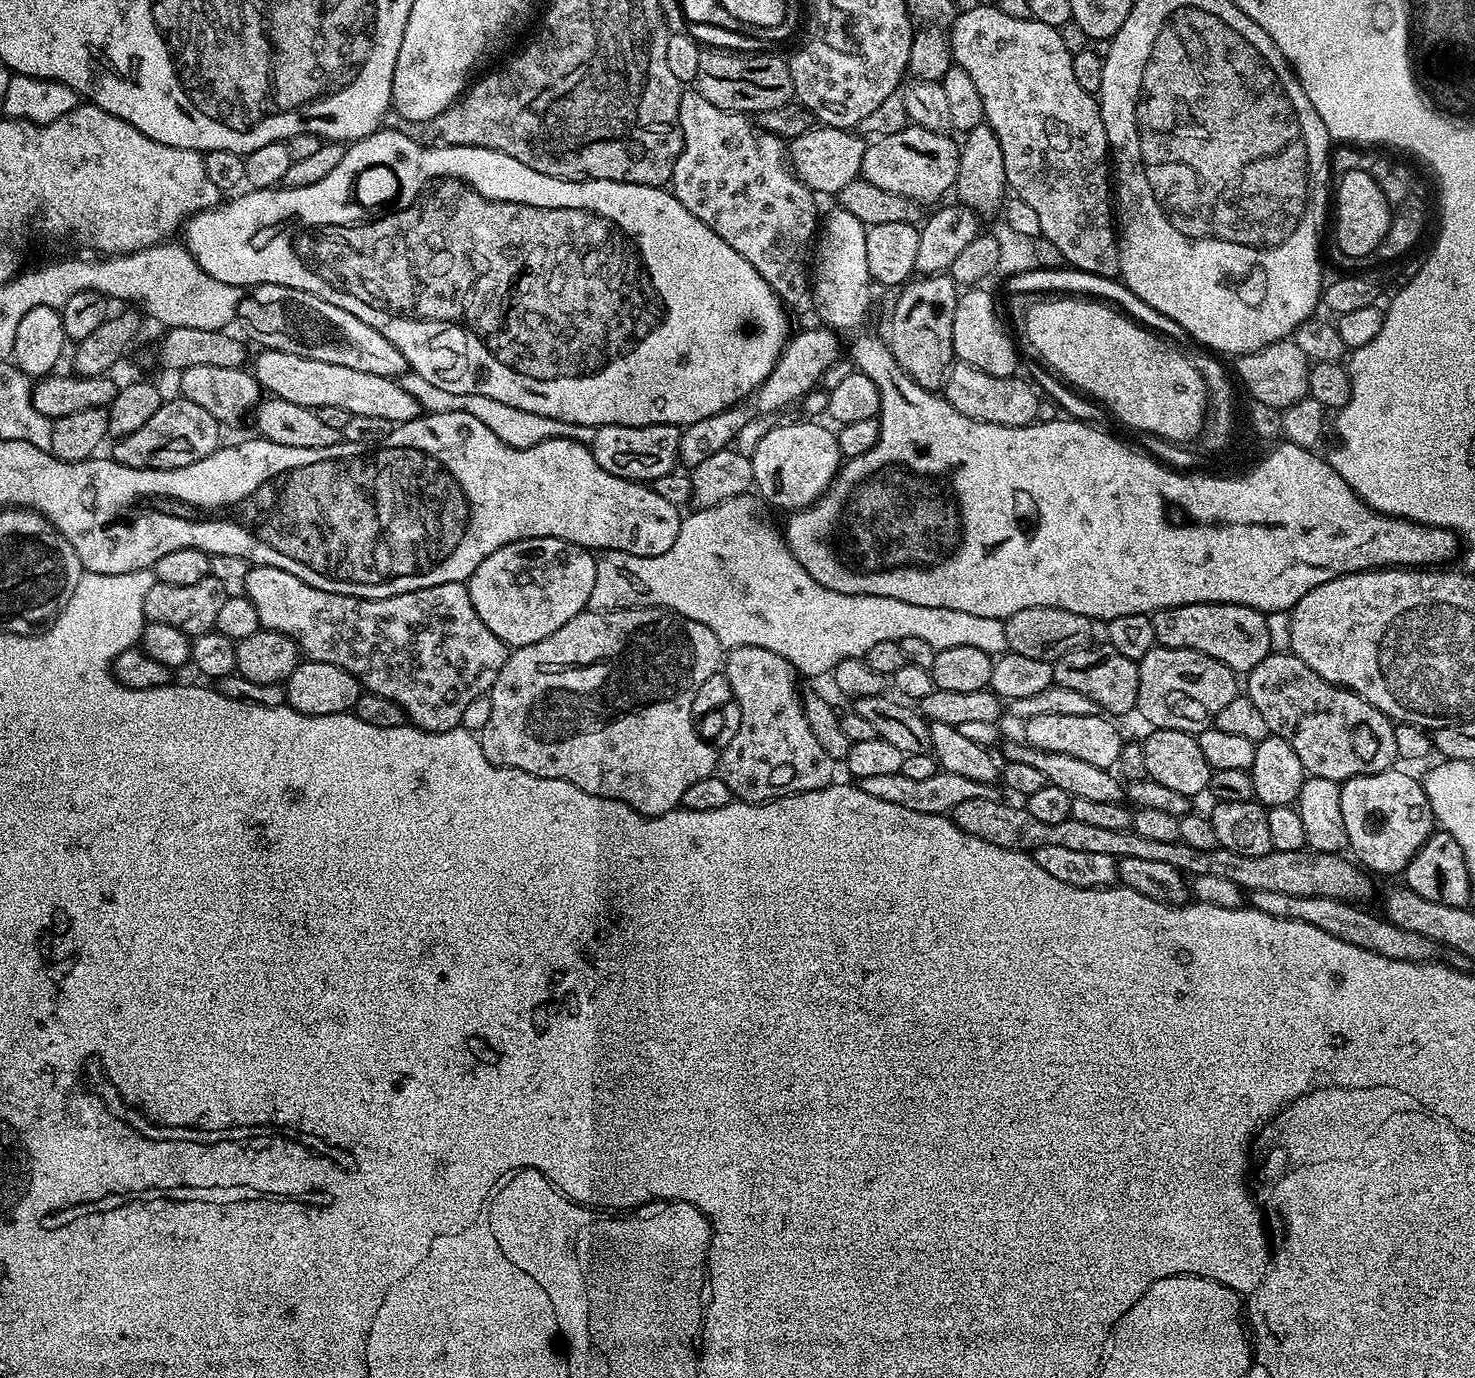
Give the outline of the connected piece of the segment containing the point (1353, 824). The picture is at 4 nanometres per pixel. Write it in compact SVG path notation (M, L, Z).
M1396 771L1355 776L1340 784L1348 848L1353 852L1351 855L1377 877L1403 873L1410 858L1418 854L1434 831L1432 807L1424 793L1423 783L1408 772Z

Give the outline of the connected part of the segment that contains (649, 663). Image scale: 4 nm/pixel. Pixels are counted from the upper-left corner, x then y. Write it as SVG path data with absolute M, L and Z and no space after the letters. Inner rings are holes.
M664 608L585 610L570 618L566 626L558 626L554 634L530 646L513 648L509 651L508 660L502 666L490 693L492 705L488 708L488 721L485 722L484 729L478 732L482 754L486 754L486 758L492 764L503 768L517 768L538 778L565 780L586 790L586 794L620 800L623 804L638 810L643 816L661 816L680 804L682 794L686 794L686 790L693 782L698 782L717 771L717 749L700 736L697 721L692 715L692 707L694 693L697 692L698 686L702 686L702 682L706 682L710 674L721 671L721 668L722 645L718 642L714 630L710 630L710 626L702 626L702 622L694 622L690 618L680 616L677 612L668 612Z

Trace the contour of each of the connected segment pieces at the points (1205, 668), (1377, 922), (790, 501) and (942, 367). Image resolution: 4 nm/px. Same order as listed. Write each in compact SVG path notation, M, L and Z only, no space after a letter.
M1155 647L1138 661L1138 698L1135 711L1153 729L1182 730L1199 734L1213 727L1218 710L1222 710L1238 694L1237 673L1230 666L1198 654L1198 650Z
M1254 890L1250 893L1250 904L1251 907L1262 910L1262 914L1270 914L1270 918L1310 922L1310 926L1318 926L1318 930L1326 930L1326 934L1334 934L1334 938L1350 942L1350 946L1374 950L1374 954L1382 954L1391 960L1415 960L1418 964L1426 964L1441 959L1442 945L1434 942L1434 938L1426 938L1426 934L1414 934L1414 930L1402 930L1402 926L1394 926L1394 922L1385 920L1383 915L1376 913L1375 916L1374 913L1367 912L1367 907L1359 904L1321 896L1278 894L1275 890Z
M780 424L757 442L750 457L753 485L760 487L761 498L787 510L812 507L836 479L842 463L836 432L820 424Z
M948 274L920 276L909 279L899 292L900 297L892 308L890 347L894 358L923 388L943 389L948 370L956 360L954 310L960 300L958 284Z

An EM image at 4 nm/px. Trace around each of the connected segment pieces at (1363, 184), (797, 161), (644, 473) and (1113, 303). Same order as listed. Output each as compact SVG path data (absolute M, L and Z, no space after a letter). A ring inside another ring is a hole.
M1353 166L1343 173L1340 185L1334 188L1334 212L1336 208L1336 244L1344 256L1369 256L1375 253L1382 238L1392 225L1393 205L1367 170Z
M814 126L800 136L795 136L787 145L786 151L793 172L808 188L817 194L838 194L850 181L860 176L865 147L865 137L855 131Z
M603 424L596 429L591 444L594 462L618 478L654 482L662 474L670 474L678 464L678 442L680 428L674 424L647 424L646 426L622 426L621 424Z
M1071 266L1062 268L1035 267L1026 270L1024 273L1014 273L1014 275L1007 277L1006 283L1008 283L1009 290L1016 296L1044 298L1049 294L1067 294L1072 298L1091 298L1101 304L1108 305L1115 312L1119 312L1121 316L1137 321L1140 327L1147 328L1149 332L1159 336L1161 340L1171 342L1181 350L1188 350L1188 347L1193 347L1194 341L1192 337L1189 336L1186 330L1182 330L1182 326L1178 326L1178 322L1174 322L1170 318L1166 318L1166 314L1146 306L1142 302L1142 298L1138 298L1133 294L1119 279L1090 274L1089 272L1083 272L1081 268Z

